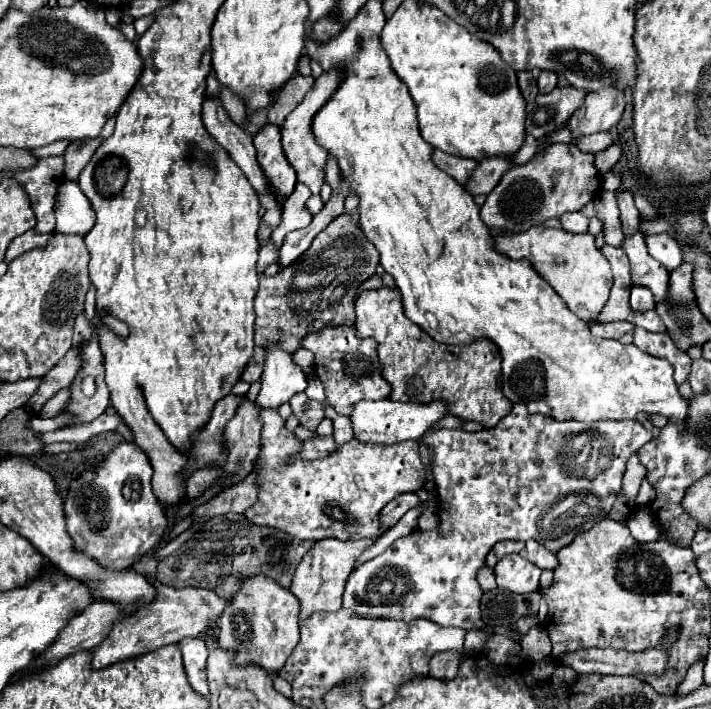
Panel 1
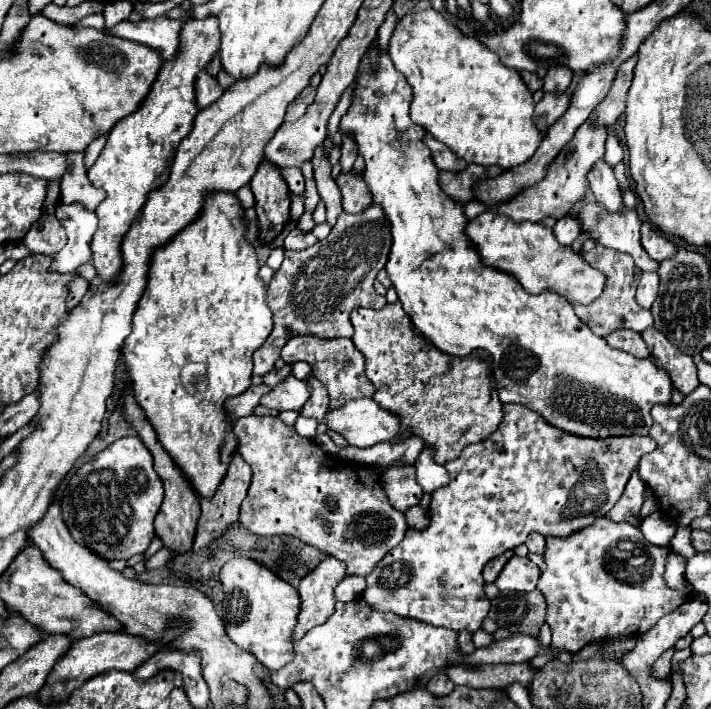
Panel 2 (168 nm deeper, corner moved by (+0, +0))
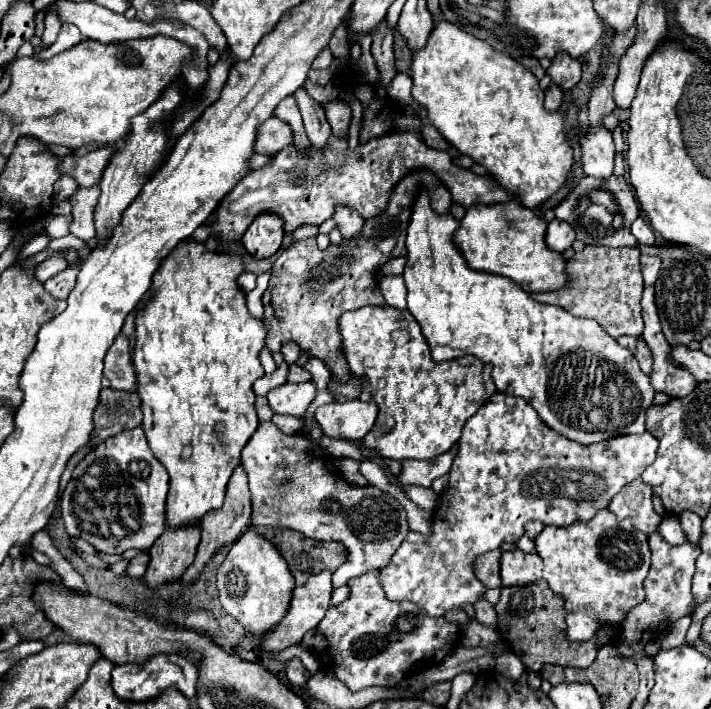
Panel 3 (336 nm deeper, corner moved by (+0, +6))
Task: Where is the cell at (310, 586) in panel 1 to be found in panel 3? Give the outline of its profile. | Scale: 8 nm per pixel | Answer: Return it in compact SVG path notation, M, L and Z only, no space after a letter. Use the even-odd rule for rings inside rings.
M324 571L318 575L312 575L306 581L306 585L302 585L300 589L294 589L286 617L278 625L274 625L274 629L266 631L260 639L264 653L278 653L278 651L284 651L292 645L298 645L298 641L324 619L324 613L330 607L330 597L332 597L332 583L330 581L332 581L332 573Z

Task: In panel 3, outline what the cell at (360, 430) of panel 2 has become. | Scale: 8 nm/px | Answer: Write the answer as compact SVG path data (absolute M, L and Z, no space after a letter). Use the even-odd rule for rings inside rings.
M360 399L346 403L330 403L316 409L314 419L330 439L360 439L376 421L376 405Z

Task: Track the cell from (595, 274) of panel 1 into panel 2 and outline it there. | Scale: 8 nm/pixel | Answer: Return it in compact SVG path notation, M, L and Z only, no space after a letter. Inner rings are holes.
M488 209L468 223L466 235L472 239L472 243L476 243L484 265L514 275L528 293L542 293L544 289L552 289L564 295L572 305L590 305L604 291L604 273L590 267L582 253L560 245L552 235L552 229L544 227L542 223L516 223L512 219L500 219L496 211Z

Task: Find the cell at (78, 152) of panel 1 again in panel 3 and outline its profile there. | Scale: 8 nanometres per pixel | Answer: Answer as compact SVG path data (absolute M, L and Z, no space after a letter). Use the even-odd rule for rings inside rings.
M100 187L92 189L76 189L76 193L70 197L74 203L74 221L70 223L70 233L76 235L82 241L88 241L96 235L94 227L94 207L100 197Z

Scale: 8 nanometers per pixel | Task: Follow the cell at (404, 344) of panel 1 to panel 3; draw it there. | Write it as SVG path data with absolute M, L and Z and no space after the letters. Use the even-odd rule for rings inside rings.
M364 307L356 311L348 311L338 321L342 335L342 349L348 359L348 367L354 377L360 377L362 389L360 401L374 401L378 405L378 419L372 431L362 439L364 447L378 451L386 459L404 461L404 459L434 459L446 453L462 435L464 423L478 411L478 401L484 405L492 393L496 393L492 381L492 367L474 355L466 355L460 359L440 365L432 361L428 343L424 341L416 319L408 311L398 311L394 307Z

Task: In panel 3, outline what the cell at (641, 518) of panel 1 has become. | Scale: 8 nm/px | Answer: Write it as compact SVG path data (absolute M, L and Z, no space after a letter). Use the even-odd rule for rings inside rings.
M664 515L658 531L662 533L664 541L668 541L670 545L682 545L682 543L688 541L688 537L686 537L686 533L682 531L680 523L678 523L676 517L672 517L672 515Z

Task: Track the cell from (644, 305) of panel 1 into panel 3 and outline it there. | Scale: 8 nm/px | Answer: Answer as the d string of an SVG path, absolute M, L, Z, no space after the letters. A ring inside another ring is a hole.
M642 255L642 257L640 257L640 265L642 265L642 275L644 275L644 285L652 285L652 283L658 279L660 257Z

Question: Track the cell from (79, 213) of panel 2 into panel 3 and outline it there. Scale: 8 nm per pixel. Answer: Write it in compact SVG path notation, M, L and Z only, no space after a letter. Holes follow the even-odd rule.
M54 255L54 257L46 259L44 263L40 263L40 265L36 267L36 279L44 283L46 279L50 279L50 277L54 277L56 273L64 271L66 267L68 267L68 261L66 261L62 255Z

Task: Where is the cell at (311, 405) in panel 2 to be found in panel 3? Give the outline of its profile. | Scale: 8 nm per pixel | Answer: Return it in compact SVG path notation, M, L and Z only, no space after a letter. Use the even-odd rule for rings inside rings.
M310 357L302 367L312 373L312 381L316 383L318 391L326 389L328 381L330 381L330 369L324 365L324 361L320 361L320 359L316 359L316 357Z

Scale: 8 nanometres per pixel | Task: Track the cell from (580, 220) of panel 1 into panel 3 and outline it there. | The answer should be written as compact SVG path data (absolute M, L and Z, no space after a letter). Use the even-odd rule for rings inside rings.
M554 219L554 221L548 223L548 229L546 229L546 245L548 245L548 249L552 249L556 253L562 253L562 251L572 247L574 239L576 239L576 233L566 221Z

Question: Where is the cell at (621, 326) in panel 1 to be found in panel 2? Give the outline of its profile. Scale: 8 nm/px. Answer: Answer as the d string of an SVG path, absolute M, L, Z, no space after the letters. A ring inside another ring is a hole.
M618 329L618 331L612 331L610 335L604 337L606 343L610 347L616 347L616 349L622 349L626 353L632 353L636 357L648 357L648 349L646 349L646 343L642 341L640 333L636 331L630 331L630 329Z

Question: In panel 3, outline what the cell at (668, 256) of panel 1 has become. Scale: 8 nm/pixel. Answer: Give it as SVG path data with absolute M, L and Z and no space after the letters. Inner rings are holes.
M638 217L638 219L632 223L632 235L636 237L638 243L644 243L644 245L654 245L654 241L656 241L654 231L652 231L652 227L646 223L644 217Z

